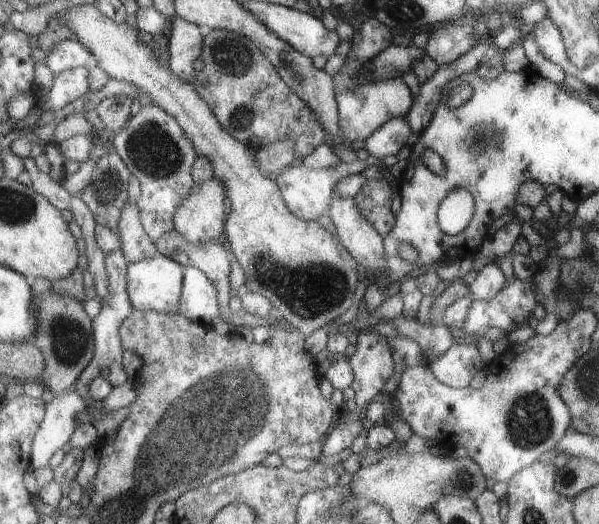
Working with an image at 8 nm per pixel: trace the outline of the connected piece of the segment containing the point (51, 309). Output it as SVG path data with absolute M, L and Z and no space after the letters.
M52 291L38 303L41 331L34 339L34 345L43 352L45 360L45 371L40 379L54 399L76 392L75 386L79 378L93 359L95 353L93 319L90 319L90 315L84 311L82 303L56 295Z

